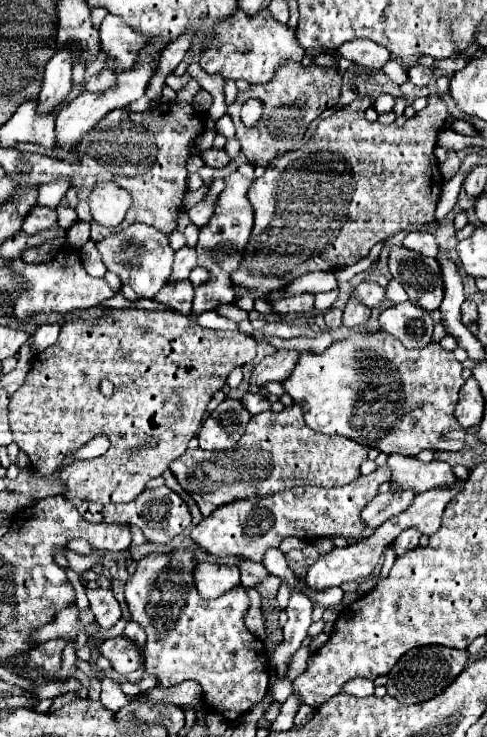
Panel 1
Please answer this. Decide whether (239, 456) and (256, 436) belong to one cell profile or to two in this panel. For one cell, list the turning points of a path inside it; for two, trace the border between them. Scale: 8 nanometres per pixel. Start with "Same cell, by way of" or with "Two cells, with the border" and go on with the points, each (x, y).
Same cell, by way of (252, 451)

